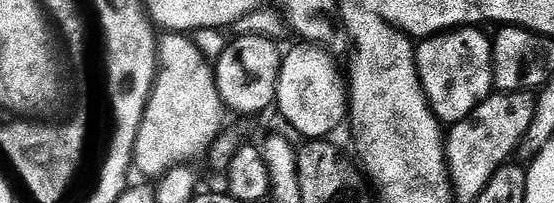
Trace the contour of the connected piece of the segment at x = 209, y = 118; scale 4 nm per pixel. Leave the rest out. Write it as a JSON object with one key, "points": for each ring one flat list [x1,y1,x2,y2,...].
{"points":[[160,38,157,46,159,70,135,142,133,167,143,175,162,177,168,171,178,168,178,163,187,163,205,154,207,147,209,151,224,130,225,108,215,84,212,64,195,43,191,47,175,47,175,43,167,47,167,43]]}

